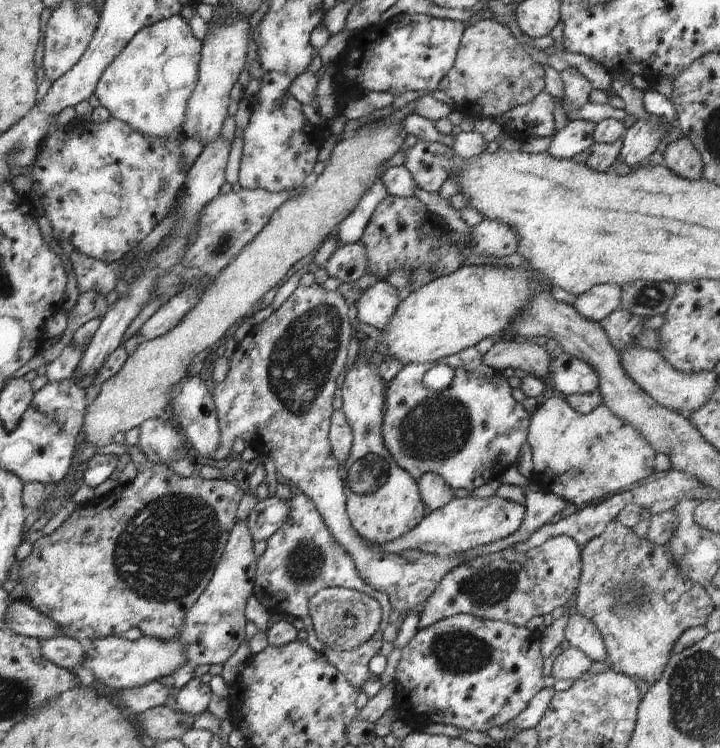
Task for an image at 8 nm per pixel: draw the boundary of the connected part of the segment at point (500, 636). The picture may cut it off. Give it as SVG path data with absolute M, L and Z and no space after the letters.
M460 613L419 630L402 648L402 657L395 669L397 714L412 725L452 724L462 729L487 732L493 726L502 726L514 720L528 702L544 686L543 656L540 653L541 633L528 631L506 621L495 621Z

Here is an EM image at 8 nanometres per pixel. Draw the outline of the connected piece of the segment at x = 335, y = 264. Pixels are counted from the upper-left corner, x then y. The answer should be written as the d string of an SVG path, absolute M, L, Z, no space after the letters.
M360 242L349 245L338 244L334 254L322 268L328 271L330 279L353 284L367 273L367 250Z

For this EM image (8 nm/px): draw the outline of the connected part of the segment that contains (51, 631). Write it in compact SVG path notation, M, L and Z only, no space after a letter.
M14 600L7 610L8 626L18 634L37 639L64 636L52 619L32 608L26 600Z

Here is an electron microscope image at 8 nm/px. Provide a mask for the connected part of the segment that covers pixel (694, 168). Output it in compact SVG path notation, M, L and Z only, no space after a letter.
M681 136L668 143L663 153L665 166L682 178L695 181L703 178L703 162L689 138Z

